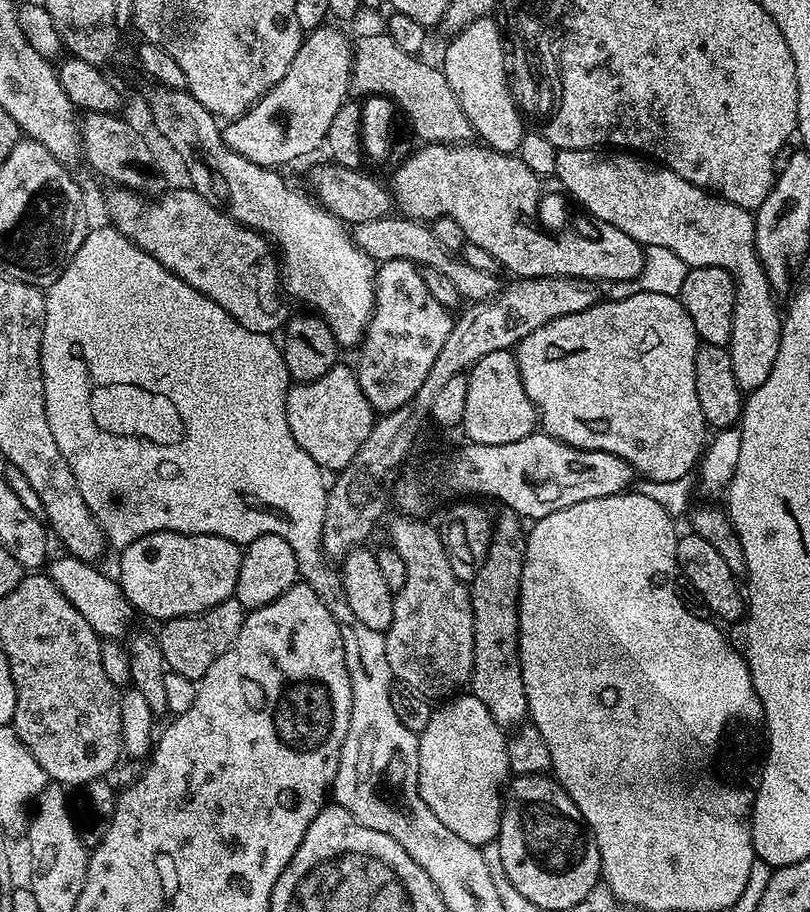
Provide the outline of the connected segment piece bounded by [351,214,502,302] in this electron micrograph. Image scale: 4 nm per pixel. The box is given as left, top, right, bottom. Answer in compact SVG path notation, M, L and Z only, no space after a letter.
M389 214L376 220L362 222L351 229L352 239L365 254L380 264L391 260L408 260L421 269L442 270L446 278L458 289L461 298L468 302L491 300L502 288L497 274L486 274L486 270L473 270L466 262L446 250L438 238L434 238L431 227L425 221L412 220L409 216Z

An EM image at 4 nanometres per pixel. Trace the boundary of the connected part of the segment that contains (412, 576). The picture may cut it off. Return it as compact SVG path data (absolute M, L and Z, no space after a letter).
M401 515L400 520L396 520L388 528L388 536L392 539L391 547L402 558L402 562L406 562L406 586L401 592L395 593L394 599L396 605L394 606L394 620L391 626L385 632L385 640L387 642L387 660L390 662L390 670L393 677L399 682L407 685L412 691L418 693L424 699L437 700L445 699L454 693L457 693L464 685L464 687L471 681L474 662L474 618L472 617L472 593L469 585L465 581L460 580L450 566L450 558L444 549L444 543L440 537L439 531L435 527L424 524L423 519L413 518L410 516Z

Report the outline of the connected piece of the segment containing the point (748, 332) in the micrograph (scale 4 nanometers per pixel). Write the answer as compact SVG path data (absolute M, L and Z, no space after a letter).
M561 148L556 153L555 179L560 180L560 188L572 200L576 199L589 212L585 212L589 217L595 218L600 224L609 224L622 230L622 234L630 234L630 238L643 244L645 249L666 246L666 250L674 250L674 254L678 254L688 268L718 266L731 272L736 281L736 318L732 321L727 349L734 366L734 378L745 394L758 390L758 386L770 378L774 358L778 358L782 308L776 305L777 293L773 292L772 283L768 281L766 270L756 252L756 221L749 209L734 206L734 202L686 182L686 178L674 174L669 168L624 150Z

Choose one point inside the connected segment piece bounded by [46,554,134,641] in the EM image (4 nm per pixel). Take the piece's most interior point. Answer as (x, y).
(99, 599)

